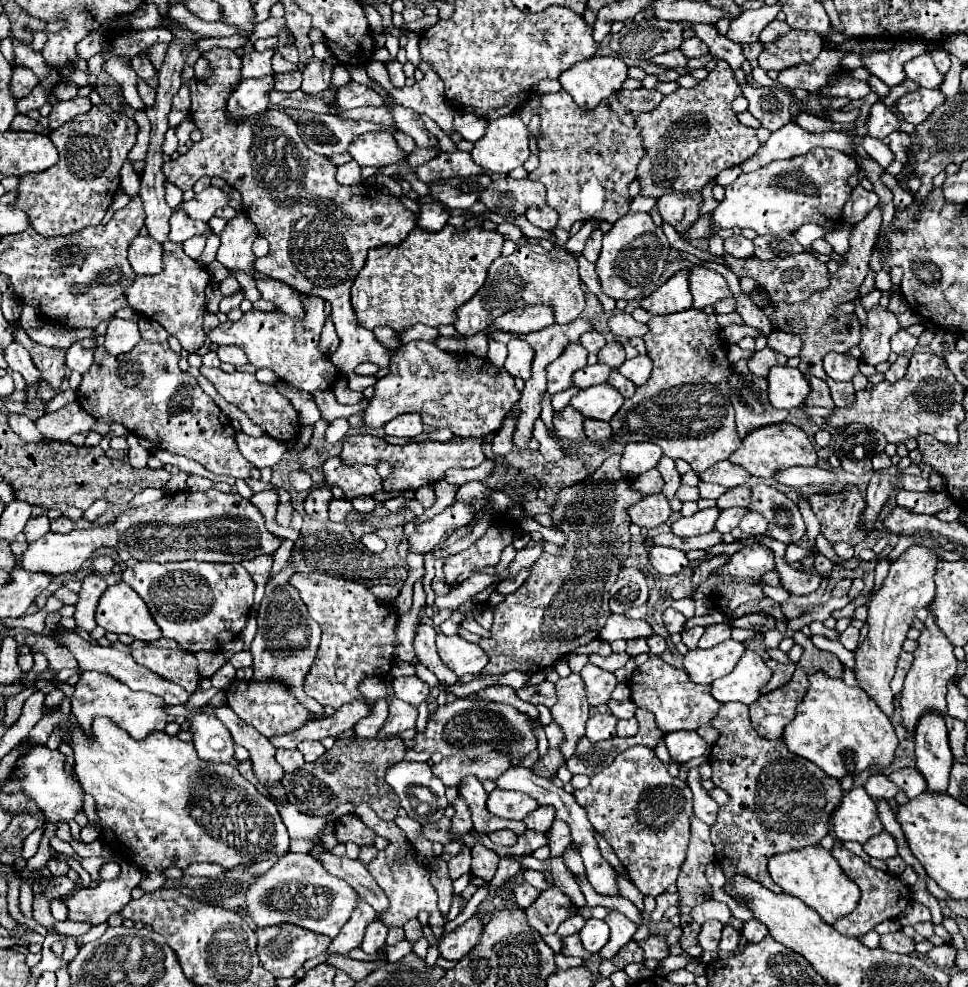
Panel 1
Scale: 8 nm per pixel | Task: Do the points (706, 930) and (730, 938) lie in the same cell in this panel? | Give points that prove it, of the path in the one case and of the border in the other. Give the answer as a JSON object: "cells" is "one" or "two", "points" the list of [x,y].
{"cells":"two","points":[[718,951],[719,941],[721,940],[725,924]]}

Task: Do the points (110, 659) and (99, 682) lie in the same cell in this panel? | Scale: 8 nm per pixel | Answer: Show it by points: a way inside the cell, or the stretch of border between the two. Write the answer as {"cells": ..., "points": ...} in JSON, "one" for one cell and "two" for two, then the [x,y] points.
{"cells":"two","points":[[83,672],[100,671],[101,673],[116,677],[133,691],[144,691],[154,695]]}

